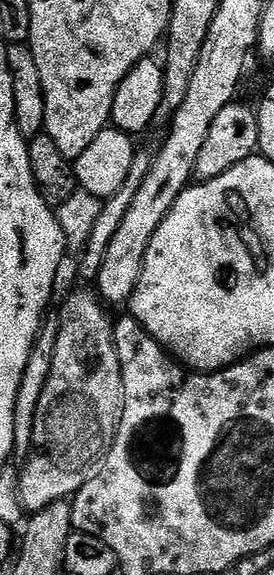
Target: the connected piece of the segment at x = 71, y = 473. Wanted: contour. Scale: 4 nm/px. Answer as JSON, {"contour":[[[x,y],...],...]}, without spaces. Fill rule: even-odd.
{"contour":[[[91,289],[88,290],[74,291],[60,306],[58,344],[54,344],[50,376],[46,380],[46,388],[42,388],[42,396],[38,400],[36,415],[30,427],[28,459],[24,462],[24,471],[21,472],[20,478],[18,474],[20,505],[28,512],[44,510],[50,504],[71,499],[84,487],[94,467],[103,459],[116,438],[116,425],[120,423],[124,389],[118,352],[114,348],[112,335],[114,322],[111,317],[108,319],[109,311],[102,305],[101,299]]]}

